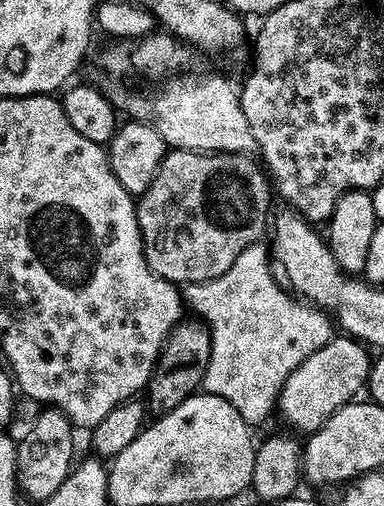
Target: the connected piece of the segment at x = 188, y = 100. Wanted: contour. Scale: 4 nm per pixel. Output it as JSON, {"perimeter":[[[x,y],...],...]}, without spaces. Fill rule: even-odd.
{"perimeter":[[[186,72],[169,79],[170,89],[160,92],[156,96],[142,96],[138,92],[118,90],[110,96],[115,109],[123,110],[133,121],[145,122],[155,128],[162,136],[165,145],[171,149],[198,150],[201,153],[247,154],[257,151],[257,141],[243,115],[239,91],[226,79],[220,76],[198,76]]]}

